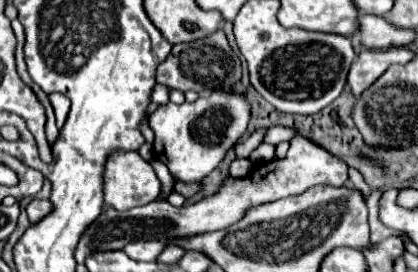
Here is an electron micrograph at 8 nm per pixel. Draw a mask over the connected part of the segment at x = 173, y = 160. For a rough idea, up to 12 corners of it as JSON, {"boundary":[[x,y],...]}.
{"boundary":[[230,90],[150,114],[154,152],[196,182],[244,134],[250,104]]}

